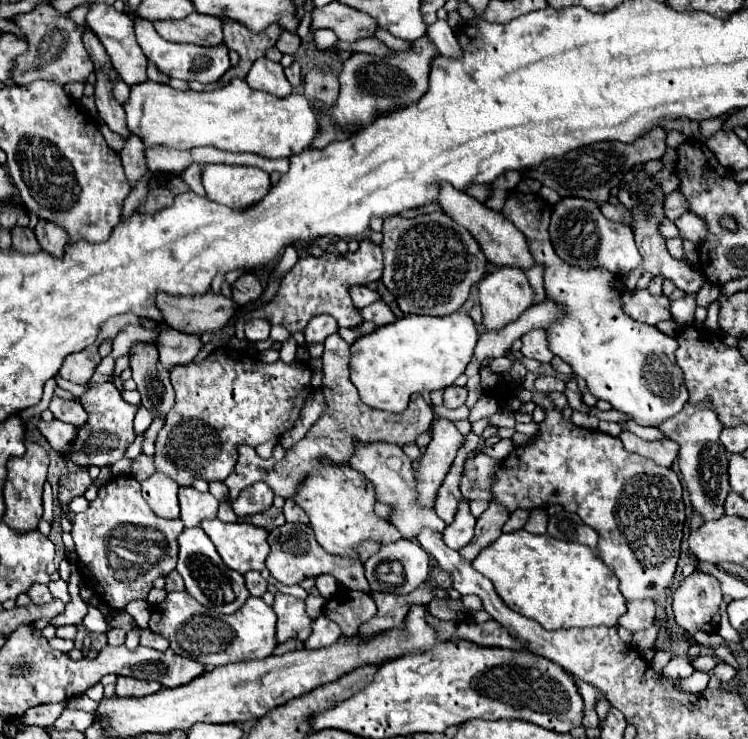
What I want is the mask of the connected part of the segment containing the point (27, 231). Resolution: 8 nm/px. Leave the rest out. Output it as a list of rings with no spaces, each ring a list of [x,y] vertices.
[[[13,228],[11,236],[13,236],[13,248],[17,248],[19,252],[37,252],[41,248],[31,228]]]

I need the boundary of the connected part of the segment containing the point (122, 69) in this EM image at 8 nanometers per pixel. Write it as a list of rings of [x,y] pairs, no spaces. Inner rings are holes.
[[[93,4],[87,12],[87,26],[95,32],[95,36],[101,40],[101,44],[105,46],[113,68],[119,72],[119,76],[129,84],[141,84],[147,80],[147,56],[141,52],[135,36],[133,36],[133,16],[127,12],[117,12],[113,6],[109,4]]]

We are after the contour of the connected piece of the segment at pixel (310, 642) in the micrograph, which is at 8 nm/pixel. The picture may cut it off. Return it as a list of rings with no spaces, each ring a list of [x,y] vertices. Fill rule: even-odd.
[[[321,614],[317,620],[313,620],[313,632],[305,640],[305,648],[311,648],[311,650],[325,648],[335,644],[339,638],[341,638],[341,628],[333,624],[333,620],[329,620],[325,614]]]

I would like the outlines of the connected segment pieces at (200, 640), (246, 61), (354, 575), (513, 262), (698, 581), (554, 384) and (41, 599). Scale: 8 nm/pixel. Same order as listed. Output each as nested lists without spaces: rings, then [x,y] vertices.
[[[169,592],[167,598],[151,608],[149,628],[155,634],[161,634],[171,642],[171,648],[179,652],[179,656],[195,658],[195,662],[203,664],[207,670],[217,666],[225,666],[231,662],[257,660],[267,658],[275,646],[279,644],[275,638],[275,612],[261,598],[251,596],[235,614],[229,618],[209,618],[201,612],[201,604],[189,596],[189,592]]]
[[[223,20],[225,44],[231,50],[239,52],[241,62],[239,62],[239,66],[227,70],[227,74],[221,78],[221,84],[227,84],[231,78],[245,78],[253,60],[265,56],[265,50],[275,46],[279,34],[281,34],[279,24],[269,24],[265,30],[253,34],[243,24],[239,24],[235,20]]]
[[[283,524],[279,528],[273,528],[269,532],[267,538],[271,552],[267,556],[267,568],[271,572],[271,576],[281,582],[281,584],[299,584],[301,580],[309,578],[309,576],[321,576],[321,574],[331,574],[335,576],[339,582],[343,582],[349,590],[361,590],[361,592],[369,592],[369,584],[365,580],[363,574],[363,564],[351,560],[351,558],[341,558],[341,556],[333,556],[327,554],[315,540],[313,530],[309,524]]]
[[[441,184],[441,194],[439,194],[437,202],[445,210],[445,214],[449,214],[457,224],[461,224],[463,228],[469,228],[469,232],[479,242],[479,246],[489,262],[493,262],[497,266],[517,266],[523,270],[529,270],[535,266],[535,260],[529,252],[529,244],[527,244],[525,236],[503,216],[503,212],[487,208],[483,202],[471,198],[465,192],[457,192],[457,188],[453,188],[449,184]]]
[[[695,570],[673,594],[675,622],[689,634],[699,630],[715,632],[719,628],[721,600],[721,582],[711,574]]]
[[[541,374],[541,376],[537,376],[537,380],[535,380],[535,390],[537,392],[563,392],[565,390],[565,382],[563,380],[559,380],[559,378],[555,378],[555,376],[545,376],[545,374]]]
[[[33,584],[33,588],[27,590],[27,596],[35,602],[35,604],[45,604],[45,602],[51,602],[53,596],[49,592],[49,588],[45,584]]]

